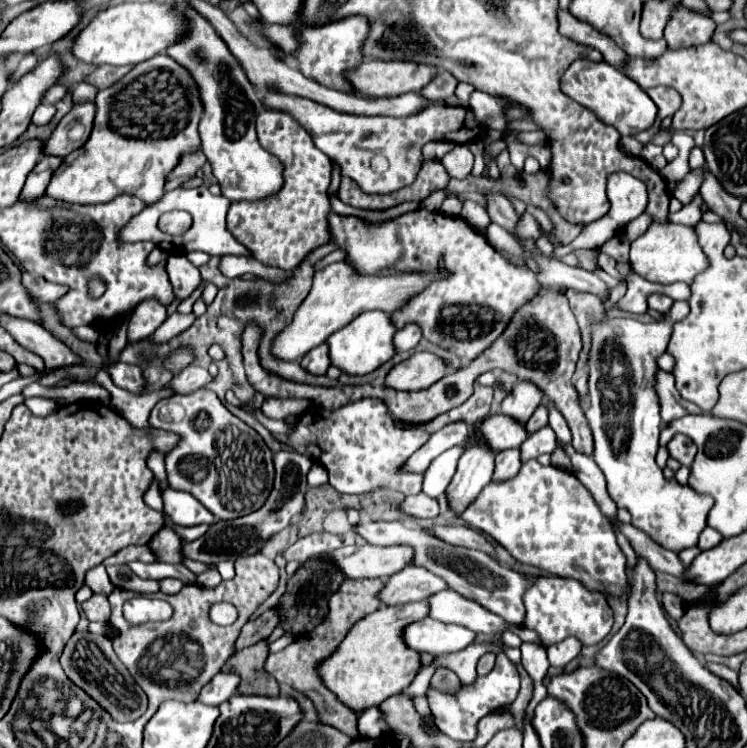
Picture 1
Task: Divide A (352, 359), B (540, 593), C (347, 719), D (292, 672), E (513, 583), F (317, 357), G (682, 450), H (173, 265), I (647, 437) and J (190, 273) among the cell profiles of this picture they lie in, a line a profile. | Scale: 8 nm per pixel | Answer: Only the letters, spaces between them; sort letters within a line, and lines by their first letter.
A
B
C D
E
F
G
H J
I

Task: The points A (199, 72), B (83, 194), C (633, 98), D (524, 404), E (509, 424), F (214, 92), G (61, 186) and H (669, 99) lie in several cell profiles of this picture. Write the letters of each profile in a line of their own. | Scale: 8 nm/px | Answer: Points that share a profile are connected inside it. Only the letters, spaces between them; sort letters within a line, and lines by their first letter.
A F
B G
C
D
E
H

